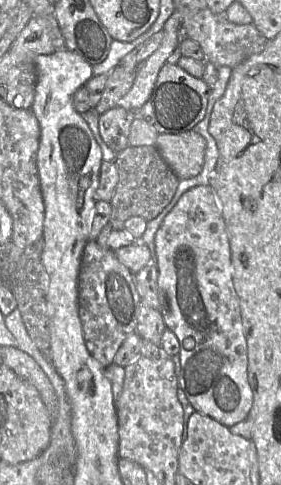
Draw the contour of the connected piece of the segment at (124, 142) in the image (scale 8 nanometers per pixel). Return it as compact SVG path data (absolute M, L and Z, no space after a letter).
M115 106L98 117L100 136L113 152L119 153L129 147L128 136L135 112Z

